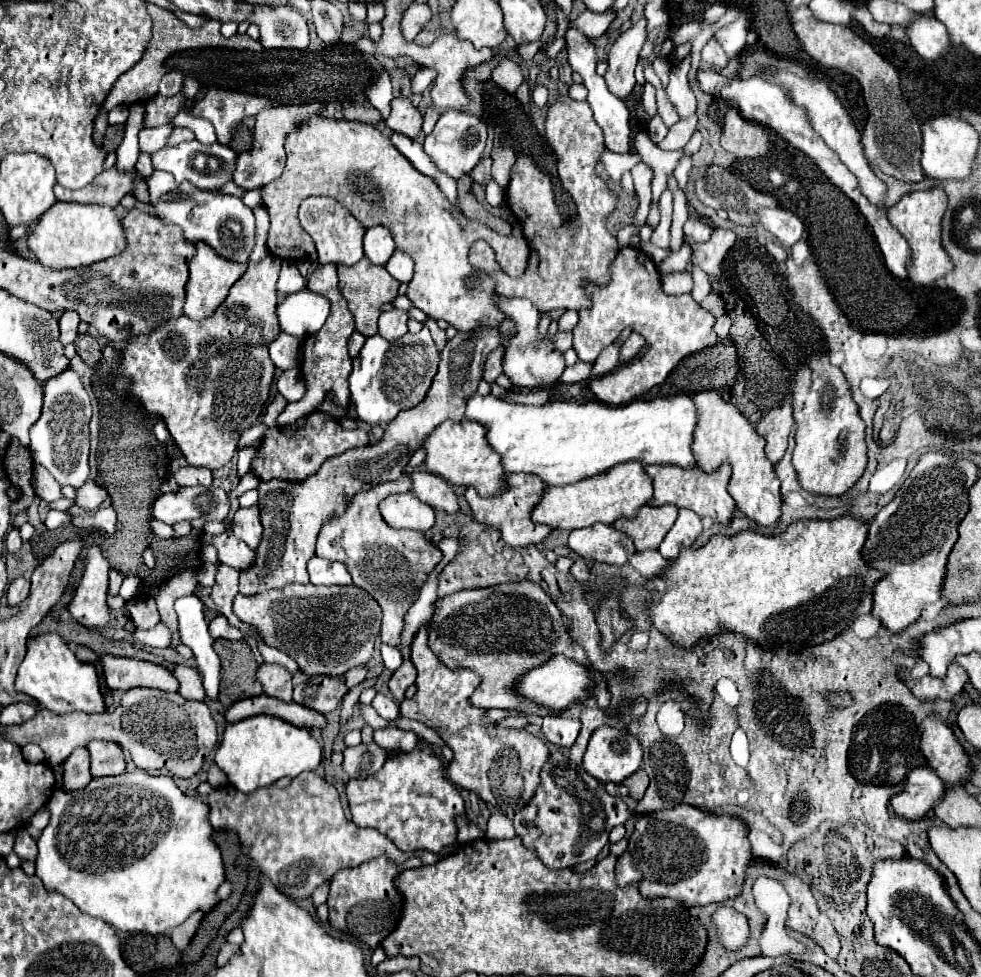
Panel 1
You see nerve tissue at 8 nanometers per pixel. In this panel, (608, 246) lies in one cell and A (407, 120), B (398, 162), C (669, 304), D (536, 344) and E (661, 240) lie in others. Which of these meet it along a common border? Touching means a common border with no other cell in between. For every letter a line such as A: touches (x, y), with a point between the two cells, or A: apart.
A: apart
B: touches (497, 262)
C: touches (596, 283)
D: touches (521, 297)
E: apart

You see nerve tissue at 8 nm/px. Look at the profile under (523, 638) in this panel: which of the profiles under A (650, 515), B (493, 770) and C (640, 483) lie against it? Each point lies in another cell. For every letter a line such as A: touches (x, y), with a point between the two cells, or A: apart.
A: apart
B: touches (455, 670)
C: apart

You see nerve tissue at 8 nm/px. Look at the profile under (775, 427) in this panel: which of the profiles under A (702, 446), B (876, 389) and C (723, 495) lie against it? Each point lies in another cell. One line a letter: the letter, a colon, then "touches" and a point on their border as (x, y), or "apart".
A: touches (764, 446)
B: apart
C: apart

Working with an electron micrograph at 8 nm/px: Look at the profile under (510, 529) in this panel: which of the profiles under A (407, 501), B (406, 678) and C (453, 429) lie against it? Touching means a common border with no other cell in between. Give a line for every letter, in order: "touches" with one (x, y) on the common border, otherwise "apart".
A: apart
B: apart
C: touches (490, 495)

